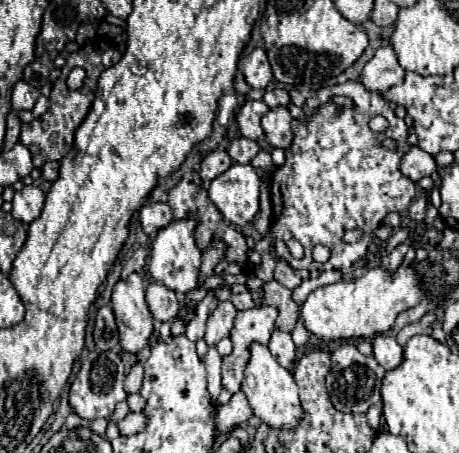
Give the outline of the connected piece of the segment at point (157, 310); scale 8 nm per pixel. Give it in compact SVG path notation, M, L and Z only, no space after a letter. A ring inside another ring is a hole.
M160 282L148 284L146 302L150 306L154 320L158 320L158 322L168 322L168 320L174 320L178 316L180 302L178 302L176 294Z

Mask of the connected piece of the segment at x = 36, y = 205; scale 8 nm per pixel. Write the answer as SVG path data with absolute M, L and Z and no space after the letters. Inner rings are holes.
M24 186L20 192L14 194L12 200L12 216L16 216L16 220L22 220L26 224L30 224L32 220L36 220L44 208L44 192L38 186Z

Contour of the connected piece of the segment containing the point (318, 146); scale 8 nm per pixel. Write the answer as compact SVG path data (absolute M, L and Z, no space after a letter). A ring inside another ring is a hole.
M360 82L322 88L314 98L306 100L304 112L312 114L312 120L308 124L298 120L292 122L294 142L286 150L286 162L276 168L270 178L270 198L274 210L272 232L276 236L274 248L278 256L296 270L338 268L346 276L352 276L354 264L366 256L372 230L380 226L388 212L406 212L416 194L414 182L404 178L398 170L400 156L404 156L410 148L406 144L408 128L404 120L394 116L388 102L378 92L368 92ZM338 94L352 98L356 108L346 110L336 106L332 98ZM380 114L388 120L388 128L384 132L372 132L368 124ZM386 138L396 140L396 150L380 146ZM352 228L360 228L364 234L356 244L344 244L342 236ZM290 238L296 238L304 246L302 260L290 256L286 246L286 240ZM316 244L330 246L332 256L326 264L312 260L312 248Z

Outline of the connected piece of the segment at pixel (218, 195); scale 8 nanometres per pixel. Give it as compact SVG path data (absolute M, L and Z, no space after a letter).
M234 162L224 174L210 182L208 196L234 226L246 226L260 210L260 176L250 164Z

